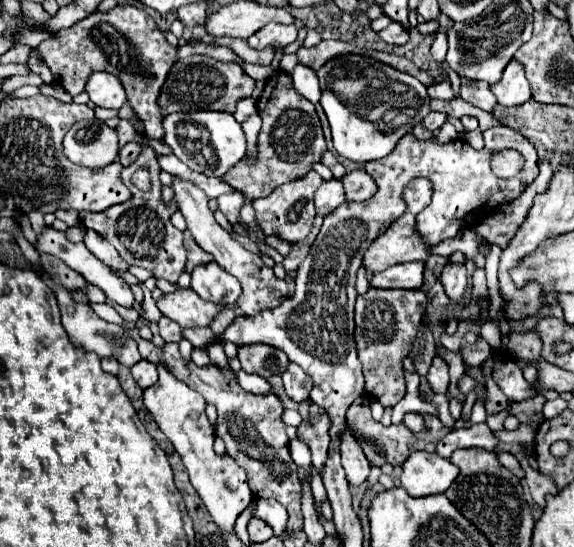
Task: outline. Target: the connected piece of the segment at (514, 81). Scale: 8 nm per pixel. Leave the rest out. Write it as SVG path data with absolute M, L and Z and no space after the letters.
M514 59L508 63L502 81L498 81L496 85L490 85L490 89L496 95L498 103L506 105L506 107L522 105L524 101L530 101L530 97L532 97L530 85L524 75L524 67L522 67L522 63L514 61Z

